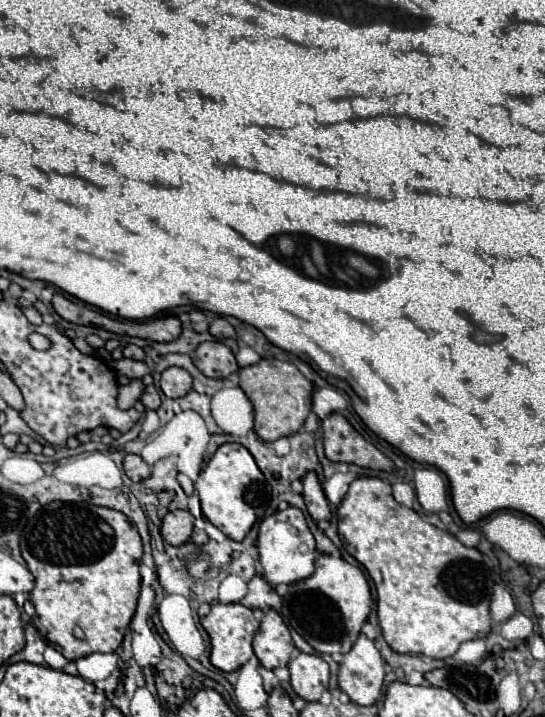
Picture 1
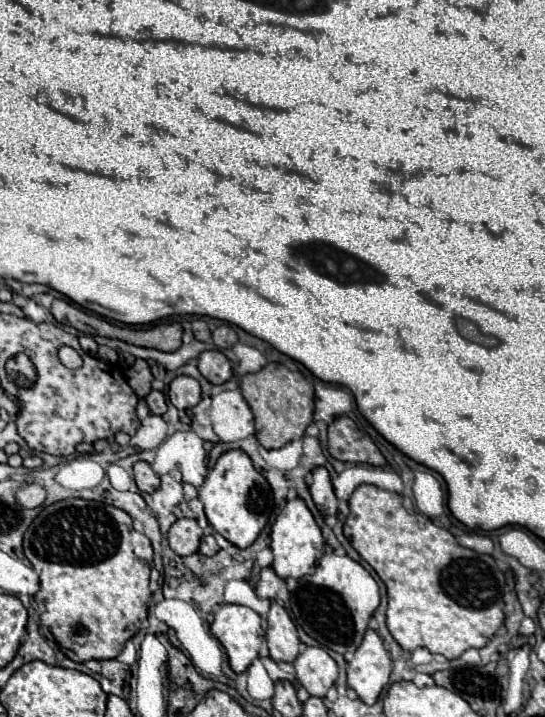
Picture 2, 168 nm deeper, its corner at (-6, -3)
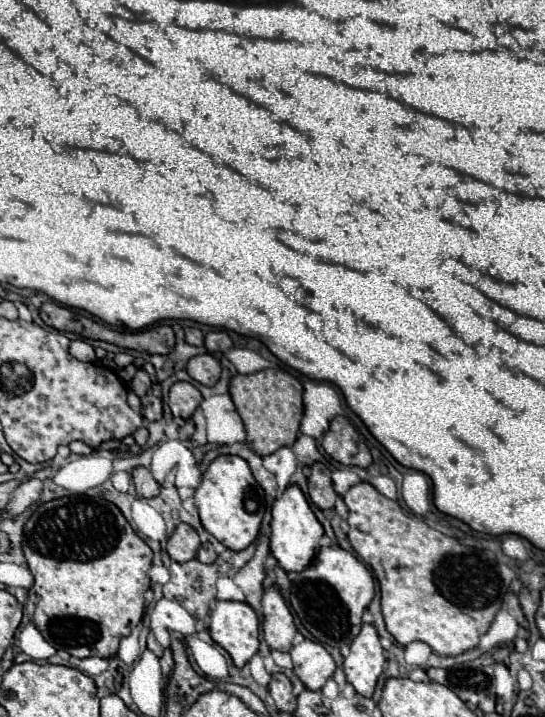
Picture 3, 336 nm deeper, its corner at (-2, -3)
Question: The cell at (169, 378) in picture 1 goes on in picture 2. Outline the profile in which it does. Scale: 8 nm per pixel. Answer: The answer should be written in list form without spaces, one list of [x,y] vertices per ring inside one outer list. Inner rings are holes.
[[[174,377],[168,385],[168,397],[176,409],[194,407],[200,401],[200,383],[192,377]]]

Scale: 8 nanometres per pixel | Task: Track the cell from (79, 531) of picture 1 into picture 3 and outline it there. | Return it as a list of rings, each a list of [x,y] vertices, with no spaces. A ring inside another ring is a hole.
[[[68,495],[42,503],[24,525],[22,551],[34,575],[28,597],[36,605],[32,621],[42,637],[74,657],[114,657],[120,639],[130,635],[142,621],[144,593],[150,587],[148,569],[152,565],[152,549],[134,533],[120,509],[102,497],[88,495]]]

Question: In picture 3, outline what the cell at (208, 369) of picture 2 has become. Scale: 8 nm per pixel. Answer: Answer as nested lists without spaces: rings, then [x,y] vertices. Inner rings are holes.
[[[204,353],[204,355],[192,357],[192,359],[188,361],[188,365],[186,365],[186,371],[188,371],[188,375],[190,375],[194,381],[212,387],[212,385],[216,385],[216,381],[220,379],[222,367],[220,367],[220,363],[218,363],[210,353]]]

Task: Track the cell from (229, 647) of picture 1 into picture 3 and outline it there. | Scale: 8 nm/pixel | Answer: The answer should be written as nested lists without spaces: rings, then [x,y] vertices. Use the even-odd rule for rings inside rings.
[[[218,601],[210,617],[210,637],[230,653],[236,667],[244,667],[260,645],[256,611],[248,603]]]

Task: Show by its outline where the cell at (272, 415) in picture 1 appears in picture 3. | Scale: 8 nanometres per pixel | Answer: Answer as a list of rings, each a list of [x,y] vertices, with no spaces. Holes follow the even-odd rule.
[[[264,369],[252,375],[234,375],[230,381],[230,397],[246,429],[246,443],[260,457],[272,455],[280,447],[290,447],[298,439],[298,427],[304,413],[302,385],[282,369]]]

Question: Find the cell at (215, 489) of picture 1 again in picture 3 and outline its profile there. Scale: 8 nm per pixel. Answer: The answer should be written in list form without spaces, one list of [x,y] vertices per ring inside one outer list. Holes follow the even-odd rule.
[[[216,457],[208,465],[200,487],[194,493],[194,503],[204,529],[212,533],[224,547],[232,551],[242,551],[256,539],[264,515],[264,493],[242,457]]]

